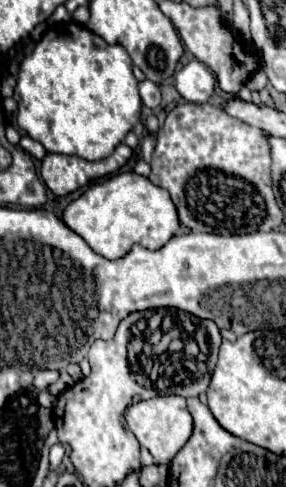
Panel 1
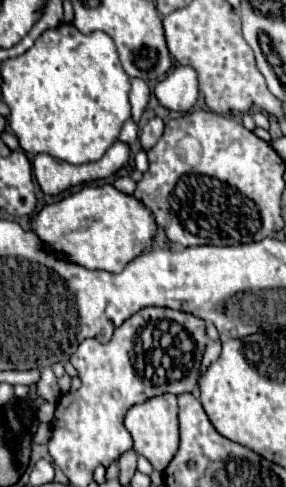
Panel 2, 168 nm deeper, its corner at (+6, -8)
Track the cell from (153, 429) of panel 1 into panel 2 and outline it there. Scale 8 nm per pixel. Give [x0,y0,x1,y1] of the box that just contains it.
[125,394,179,470]

